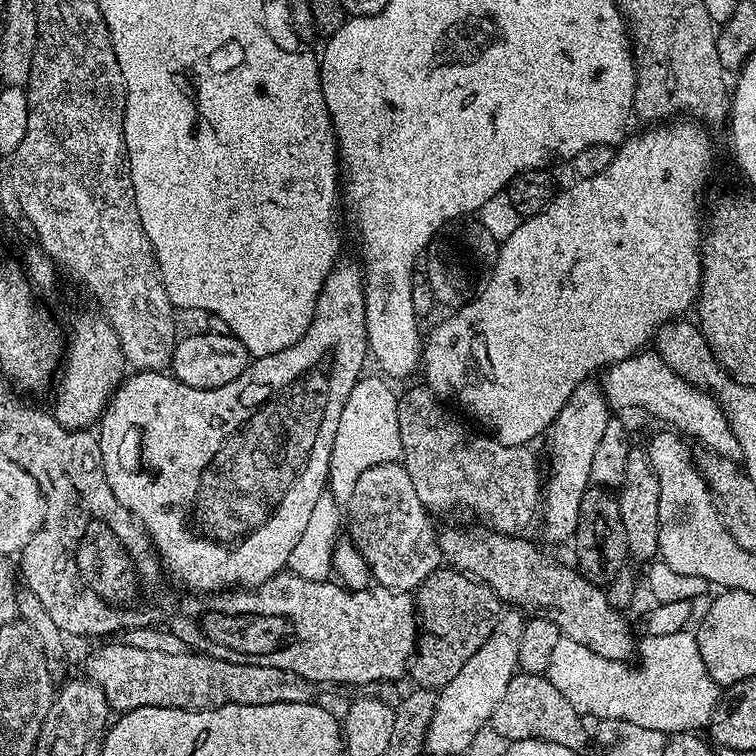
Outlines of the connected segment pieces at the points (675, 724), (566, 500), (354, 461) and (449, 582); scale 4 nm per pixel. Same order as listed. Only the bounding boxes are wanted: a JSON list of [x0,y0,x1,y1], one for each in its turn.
[[546,636,722,734],[542,383,610,541],[327,378,394,506],[410,566,502,690]]

